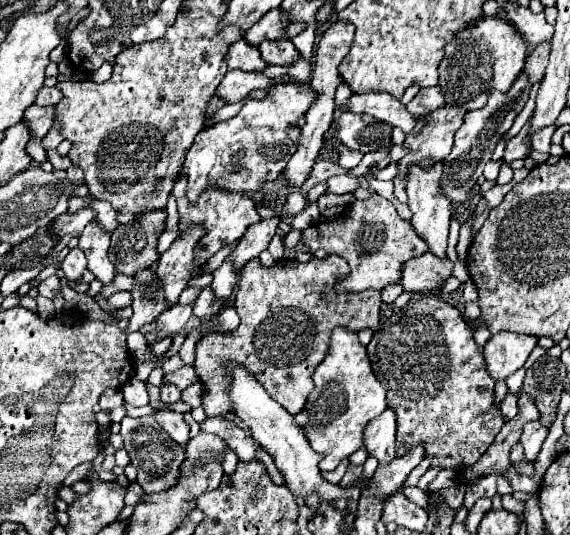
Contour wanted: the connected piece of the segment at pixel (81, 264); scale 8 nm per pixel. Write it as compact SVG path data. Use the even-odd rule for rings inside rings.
M73 248L65 256L65 260L61 262L61 270L67 276L67 280L73 280L73 282L79 280L83 276L83 272L87 270L87 258L85 258L85 254L79 248Z

